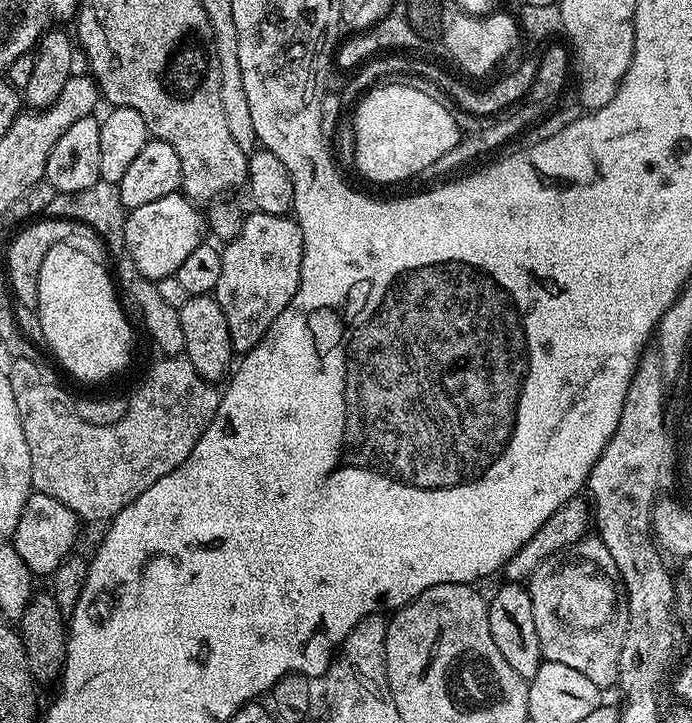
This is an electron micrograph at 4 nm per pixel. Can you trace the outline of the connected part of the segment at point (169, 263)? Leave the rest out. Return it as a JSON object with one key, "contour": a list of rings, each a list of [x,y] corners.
{"contour":[[[179,191],[166,194],[166,198],[157,198],[155,202],[146,202],[146,206],[131,209],[127,217],[124,227],[126,256],[132,259],[141,277],[153,282],[174,276],[182,261],[206,240],[205,213]]]}

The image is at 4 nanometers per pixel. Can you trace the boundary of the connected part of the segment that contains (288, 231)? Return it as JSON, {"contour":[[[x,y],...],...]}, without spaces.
{"contour":[[[249,211],[242,222],[242,230],[238,230],[238,238],[227,241],[223,245],[222,275],[218,278],[215,290],[218,306],[222,306],[222,314],[226,314],[226,326],[230,330],[230,342],[233,353],[248,352],[270,330],[270,326],[286,310],[286,306],[294,298],[298,290],[298,282],[302,274],[302,230],[295,219],[288,216],[275,216],[265,212]]]}

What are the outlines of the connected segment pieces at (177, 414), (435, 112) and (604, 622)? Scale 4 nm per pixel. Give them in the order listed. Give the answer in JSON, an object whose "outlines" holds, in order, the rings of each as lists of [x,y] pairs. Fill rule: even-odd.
{"outlines":[[[[165,355],[145,374],[140,389],[130,396],[128,413],[124,417],[110,426],[90,426],[90,422],[82,422],[82,418],[78,418],[73,401],[71,399],[68,401],[67,390],[56,381],[55,374],[42,363],[39,359],[32,361],[13,359],[10,364],[12,368],[7,369],[8,381],[14,390],[14,402],[18,402],[18,418],[22,422],[22,430],[26,434],[26,446],[30,446],[32,486],[35,491],[46,494],[50,498],[58,498],[58,502],[70,506],[70,510],[74,510],[74,514],[84,522],[87,520],[111,521],[112,517],[117,516],[126,506],[130,506],[134,502],[134,498],[138,498],[138,494],[142,494],[142,490],[150,490],[150,486],[154,486],[154,482],[158,482],[158,478],[166,478],[166,474],[170,474],[170,470],[178,470],[178,466],[182,466],[182,462],[186,462],[190,450],[194,450],[194,446],[200,435],[206,430],[206,426],[210,426],[220,405],[222,392],[215,383],[203,380],[198,374],[198,370],[194,370],[194,366],[183,355]]],[[[390,82],[365,92],[359,101],[360,117],[354,120],[355,163],[372,180],[404,180],[408,172],[423,173],[427,165],[455,146],[456,118],[428,92],[408,84],[386,83]]],[[[588,534],[577,544],[547,556],[533,570],[526,584],[534,606],[534,630],[538,630],[541,657],[550,662],[562,662],[562,666],[570,666],[578,670],[578,674],[586,674],[601,690],[615,689],[619,678],[619,654],[626,623],[626,601],[619,579],[618,567],[606,546],[595,535]]]]}

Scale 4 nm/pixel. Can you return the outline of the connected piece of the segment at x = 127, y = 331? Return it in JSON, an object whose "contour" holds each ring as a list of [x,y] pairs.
{"contour":[[[69,242],[54,246],[50,254],[46,254],[45,260],[42,261],[42,270],[38,274],[38,302],[34,309],[34,315],[40,319],[40,332],[44,335],[44,340],[48,343],[50,351],[56,355],[56,360],[72,376],[77,376],[80,380],[108,380],[111,376],[116,376],[132,360],[132,328],[128,325],[128,320],[124,317],[124,312],[120,309],[120,300],[116,297],[116,288],[112,285],[112,280],[108,277],[108,272],[91,256],[88,252],[83,252],[83,247]]]}

